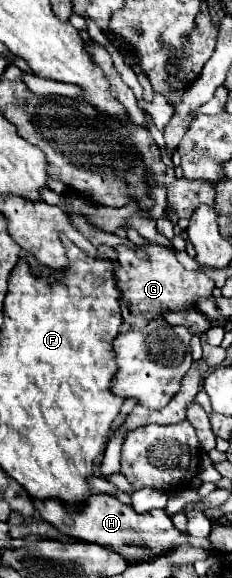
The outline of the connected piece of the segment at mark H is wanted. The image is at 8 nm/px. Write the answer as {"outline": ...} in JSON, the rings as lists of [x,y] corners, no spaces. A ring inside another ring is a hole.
{"outline":[[[93,494],[91,498],[87,498],[87,506],[83,506],[75,514],[67,514],[59,500],[45,500],[45,502],[35,500],[33,504],[39,510],[41,518],[53,524],[61,534],[77,540],[85,540],[85,542],[113,546],[113,550],[119,554],[125,554],[129,562],[141,562],[145,558],[159,556],[173,546],[185,544],[183,534],[173,526],[165,510],[151,510],[147,514],[137,514],[129,504],[123,504],[117,498],[107,494]],[[119,546],[125,546],[125,548],[119,548]],[[129,548],[147,548],[147,550],[129,550]]]}

